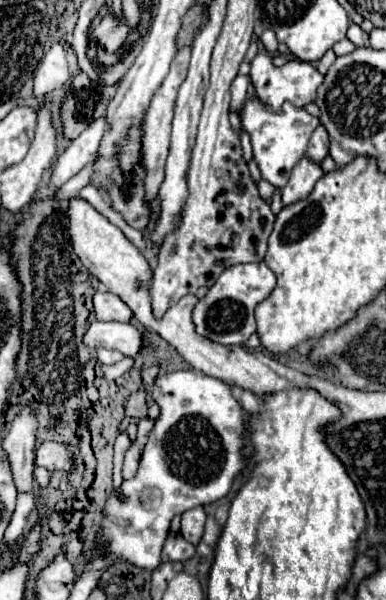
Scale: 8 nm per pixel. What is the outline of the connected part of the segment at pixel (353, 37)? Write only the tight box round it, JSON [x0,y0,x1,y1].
[347,23,369,47]

